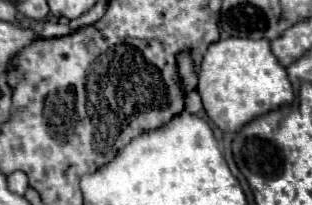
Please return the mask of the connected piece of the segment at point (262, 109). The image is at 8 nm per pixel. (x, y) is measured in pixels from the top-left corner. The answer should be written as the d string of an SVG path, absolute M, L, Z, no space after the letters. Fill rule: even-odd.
M225 38L213 42L201 60L197 92L209 120L231 134L239 132L249 120L293 102L293 88L287 80L287 72L271 54L267 40Z

